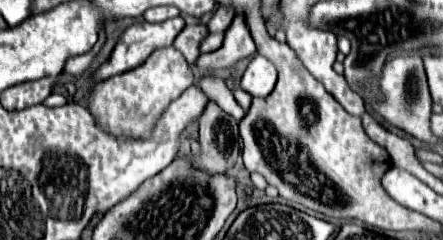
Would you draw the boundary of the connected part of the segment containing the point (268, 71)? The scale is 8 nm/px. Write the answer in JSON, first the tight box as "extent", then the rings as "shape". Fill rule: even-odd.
{"extent":[240,54,278,96],"shape":[[[256,54],[250,60],[250,64],[240,80],[240,88],[252,96],[268,96],[274,90],[276,80],[278,80],[276,66],[266,56]]]}

